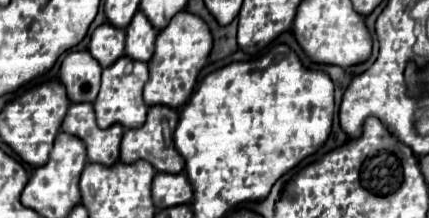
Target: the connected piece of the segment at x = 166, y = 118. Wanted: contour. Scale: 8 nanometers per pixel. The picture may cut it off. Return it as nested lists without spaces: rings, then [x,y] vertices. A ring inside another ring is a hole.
[[[153,105],[153,107],[149,107],[145,125],[141,125],[137,129],[127,129],[123,133],[121,161],[123,163],[135,163],[137,159],[145,159],[157,171],[181,173],[183,167],[185,167],[185,161],[183,161],[183,157],[177,153],[177,149],[173,145],[173,131],[177,127],[177,119],[179,119],[179,113],[175,109],[171,109],[171,107],[167,107],[167,105]]]

